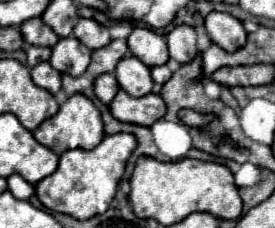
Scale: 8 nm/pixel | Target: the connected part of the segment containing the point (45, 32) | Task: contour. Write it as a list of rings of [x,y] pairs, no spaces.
[[[31,18],[31,20],[23,22],[21,32],[23,32],[25,42],[33,44],[33,46],[53,48],[53,44],[57,44],[57,40],[59,40],[59,36],[41,18]]]

